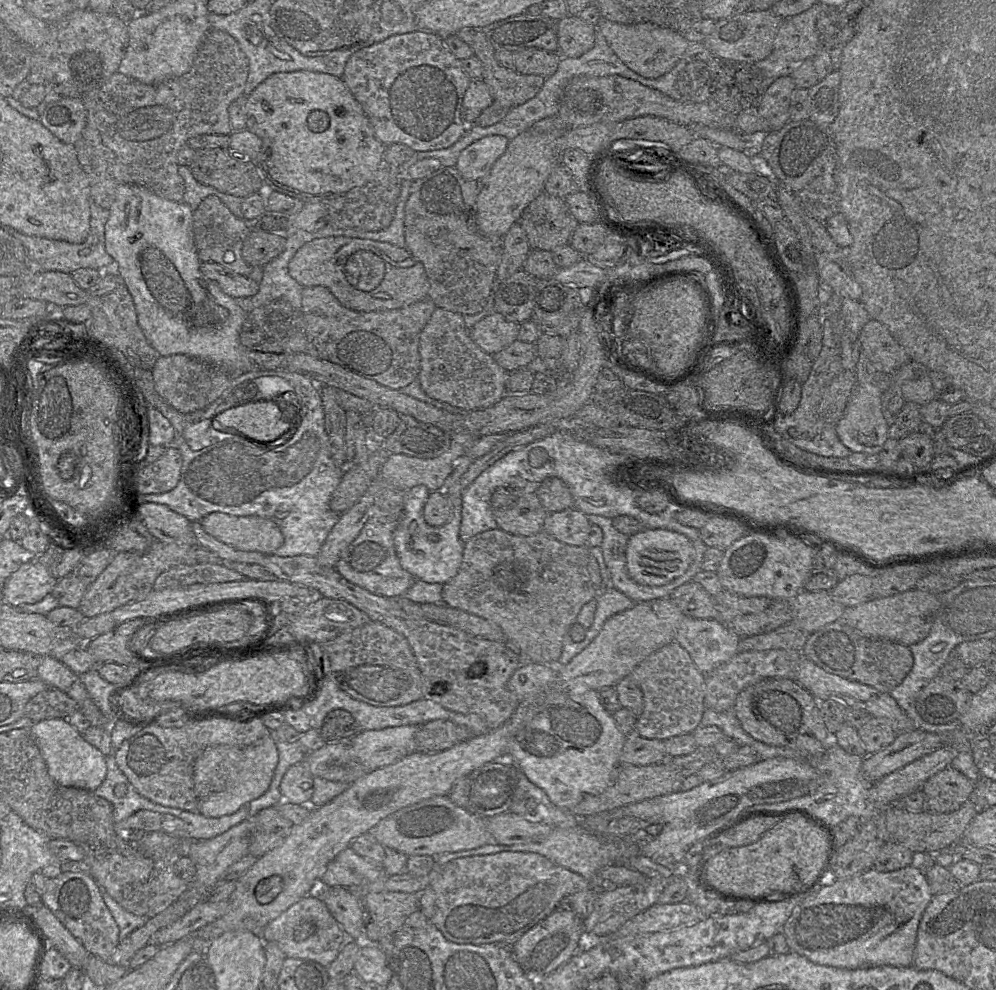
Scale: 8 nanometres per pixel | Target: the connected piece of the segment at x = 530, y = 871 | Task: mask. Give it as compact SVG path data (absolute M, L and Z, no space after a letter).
M503 851L455 859L443 866L435 863L434 870L426 876L431 876L432 883L419 895L420 910L446 940L455 944L514 944L529 929L551 915L564 897L591 887L581 875L531 852Z

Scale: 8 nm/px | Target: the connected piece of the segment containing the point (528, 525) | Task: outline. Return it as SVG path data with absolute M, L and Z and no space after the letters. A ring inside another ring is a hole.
M498 487L490 503L499 529L518 536L531 536L543 530L548 512L536 493L513 487Z

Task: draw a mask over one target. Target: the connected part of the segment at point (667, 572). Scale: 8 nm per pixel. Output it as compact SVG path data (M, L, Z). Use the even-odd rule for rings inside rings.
M643 529L629 537L625 550L627 570L637 583L665 585L686 572L695 557L691 540L681 533L665 529Z

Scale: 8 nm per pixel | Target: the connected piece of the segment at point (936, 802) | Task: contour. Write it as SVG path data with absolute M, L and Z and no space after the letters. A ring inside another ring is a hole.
M948 766L928 778L921 790L925 795L925 811L932 814L950 813L969 800L974 782Z

